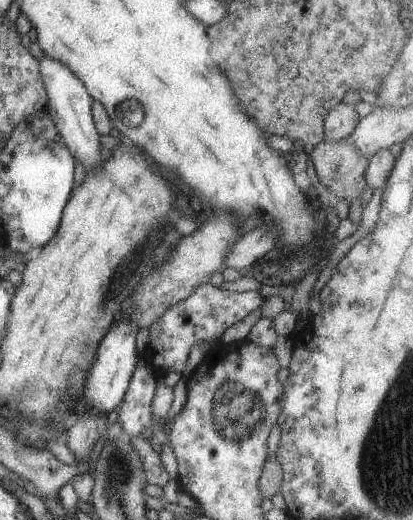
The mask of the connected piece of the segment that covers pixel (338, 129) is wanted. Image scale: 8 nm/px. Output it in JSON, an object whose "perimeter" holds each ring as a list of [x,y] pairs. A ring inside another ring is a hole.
{"perimeter":[[[338,102],[325,119],[325,140],[342,140],[350,137],[358,125],[360,115],[356,106]]]}

